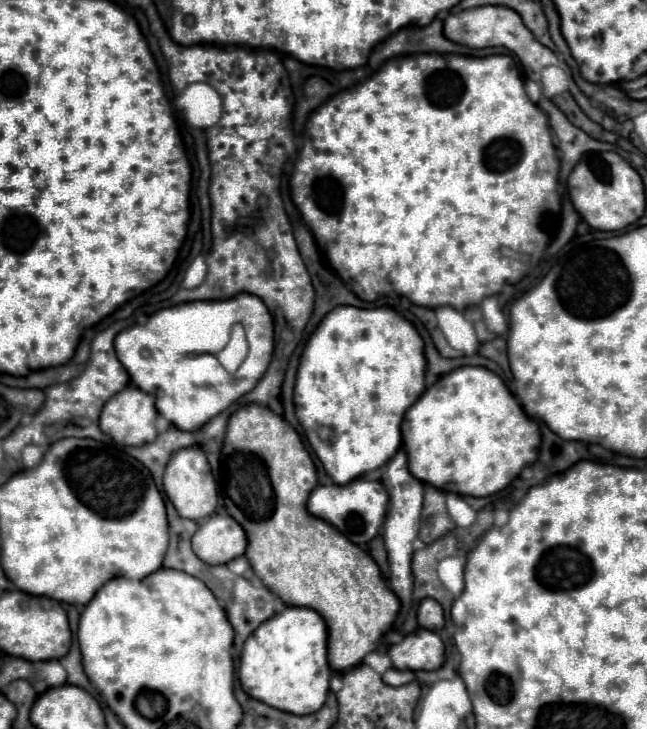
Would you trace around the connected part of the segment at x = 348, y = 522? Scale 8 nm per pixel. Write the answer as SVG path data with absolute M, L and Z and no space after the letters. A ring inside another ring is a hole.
M356 479L346 485L318 485L308 499L308 511L314 517L334 525L346 539L354 541L360 547L370 543L378 535L384 521L386 505L388 493L384 485L380 481L366 481L366 479Z

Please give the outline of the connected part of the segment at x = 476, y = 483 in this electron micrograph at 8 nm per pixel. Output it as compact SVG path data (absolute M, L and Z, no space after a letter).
M460 367L428 387L406 411L402 439L410 473L414 473L414 477L436 489L462 497L488 497L506 489L526 465L536 461L540 445L538 425L522 411L504 381L484 367Z

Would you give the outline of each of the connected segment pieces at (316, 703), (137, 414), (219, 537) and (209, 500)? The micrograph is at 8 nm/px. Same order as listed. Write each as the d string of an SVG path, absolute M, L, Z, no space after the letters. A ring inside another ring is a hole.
M286 607L282 613L270 617L264 621L244 643L242 655L240 655L240 685L244 693L250 693L250 697L274 707L282 709L286 713L314 713L314 709L320 709L328 695L328 681L332 675L332 669L326 659L326 623L324 619L306 607Z
M126 387L122 393L116 393L102 409L100 413L100 429L102 433L110 435L116 445L146 445L156 439L156 409L154 409L154 397L140 391L138 387Z
M212 515L192 537L192 549L206 565L224 565L246 551L244 529L232 517Z
M186 447L172 455L164 473L164 491L180 517L200 521L216 509L216 483L210 473L210 465L200 447Z

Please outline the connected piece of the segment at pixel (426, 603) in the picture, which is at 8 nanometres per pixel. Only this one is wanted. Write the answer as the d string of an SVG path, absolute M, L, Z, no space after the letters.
M424 599L418 607L418 625L430 631L440 631L444 627L444 615L442 615L442 607L438 601L432 599Z

